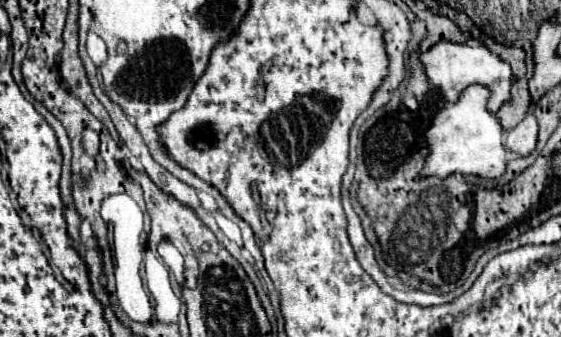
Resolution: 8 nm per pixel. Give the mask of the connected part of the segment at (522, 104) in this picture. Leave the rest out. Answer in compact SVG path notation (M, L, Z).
M515 86L515 96L509 98L509 102L505 102L495 118L499 120L503 130L513 130L525 116L529 108L529 94L527 94L527 86Z

